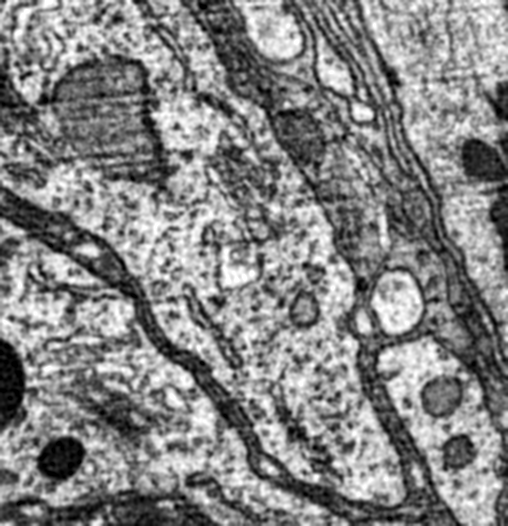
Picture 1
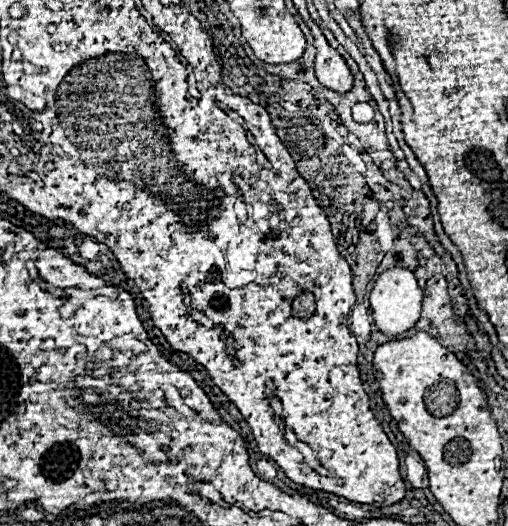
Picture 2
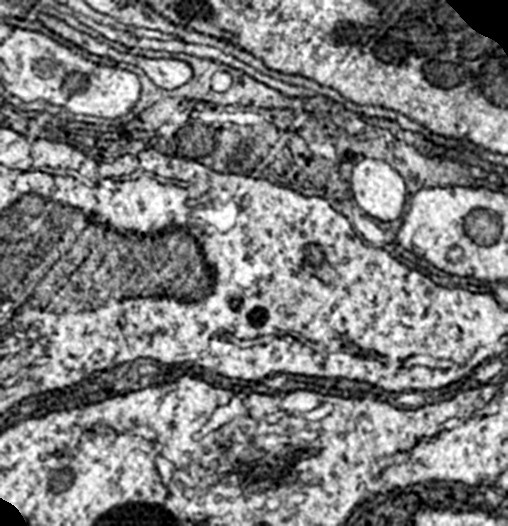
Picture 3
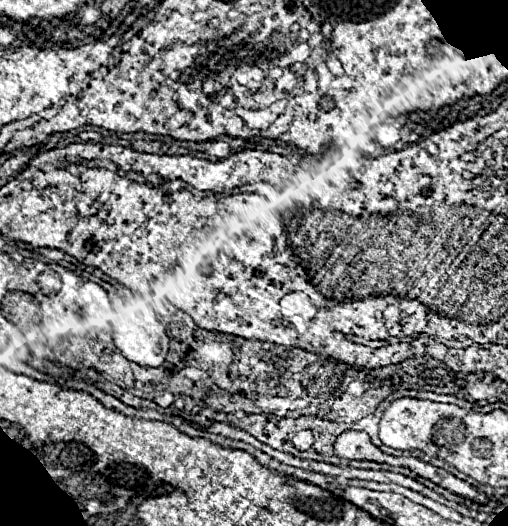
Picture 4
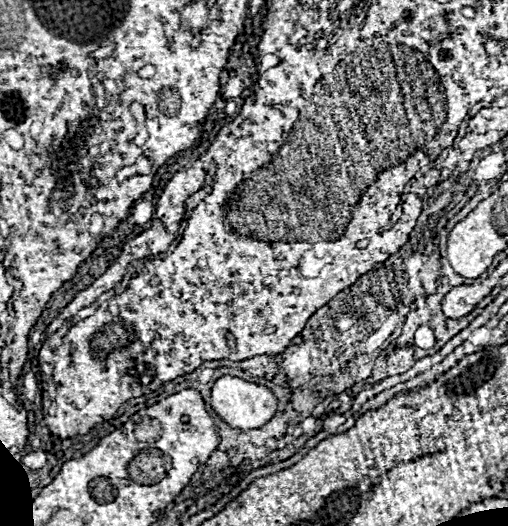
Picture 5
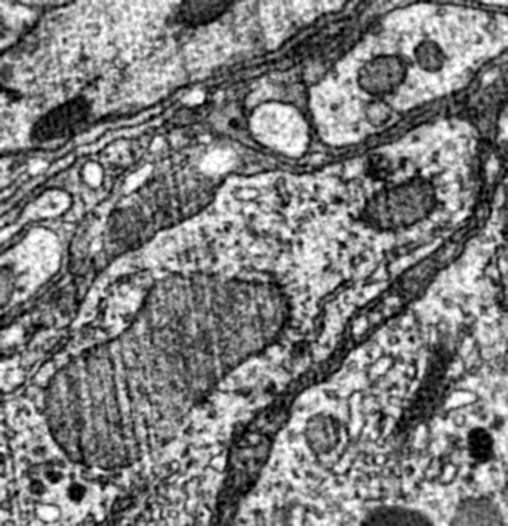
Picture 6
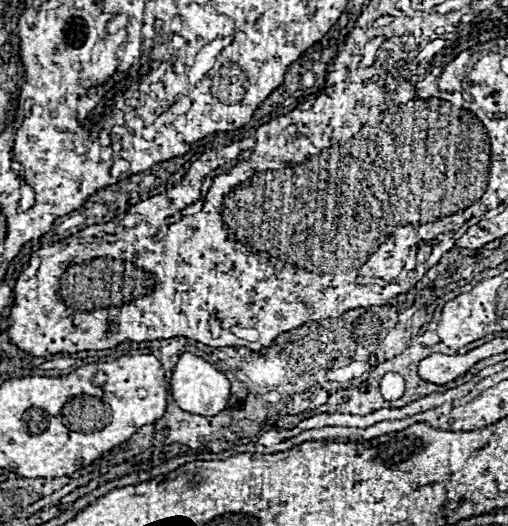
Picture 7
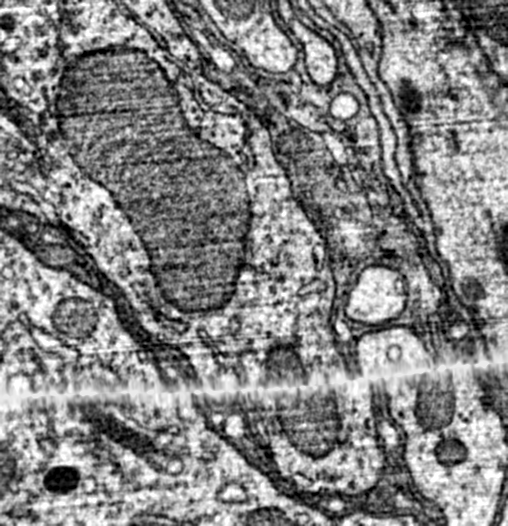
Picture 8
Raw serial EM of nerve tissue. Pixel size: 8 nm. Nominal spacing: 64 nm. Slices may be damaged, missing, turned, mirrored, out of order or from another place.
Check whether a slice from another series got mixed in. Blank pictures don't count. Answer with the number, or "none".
none

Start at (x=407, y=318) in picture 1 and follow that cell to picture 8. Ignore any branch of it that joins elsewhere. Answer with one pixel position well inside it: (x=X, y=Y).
(x=376, y=298)

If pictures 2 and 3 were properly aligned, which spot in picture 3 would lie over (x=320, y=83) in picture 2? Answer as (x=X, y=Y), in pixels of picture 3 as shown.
(x=172, y=90)

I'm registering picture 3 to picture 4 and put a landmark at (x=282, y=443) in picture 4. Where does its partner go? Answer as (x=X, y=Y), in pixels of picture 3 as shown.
(x=239, y=79)

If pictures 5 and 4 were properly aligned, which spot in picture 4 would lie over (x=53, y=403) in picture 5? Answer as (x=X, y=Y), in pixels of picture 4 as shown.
(x=14, y=191)

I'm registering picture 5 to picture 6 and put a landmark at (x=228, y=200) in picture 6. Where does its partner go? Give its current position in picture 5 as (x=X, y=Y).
(x=287, y=323)

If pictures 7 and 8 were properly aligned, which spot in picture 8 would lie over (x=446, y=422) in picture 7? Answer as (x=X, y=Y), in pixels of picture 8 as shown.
(x=372, y=47)

